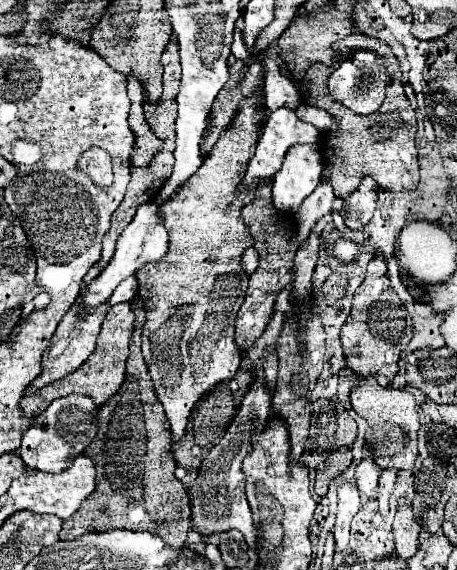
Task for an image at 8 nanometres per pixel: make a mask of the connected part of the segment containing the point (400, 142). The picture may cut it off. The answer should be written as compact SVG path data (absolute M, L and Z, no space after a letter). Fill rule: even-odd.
M363 33L347 35L345 39L333 43L333 49L339 53L339 61L329 67L323 63L313 63L313 67L309 71L305 71L305 81L301 79L301 83L299 83L299 93L303 95L303 99L313 107L325 109L329 115L333 115L333 119L339 125L335 131L321 133L319 149L325 159L321 181L331 183L331 187L339 199L347 199L349 195L353 195L365 177L375 179L375 183L381 189L387 189L391 193L415 191L417 183L419 183L419 163L417 163L417 147L415 147L417 117L415 117L415 109L409 105L409 101L403 93L401 69L399 69L397 57L391 53L391 49L385 41L363 35ZM353 47L371 47L373 51L377 51L385 59L385 67L391 77L391 81L387 83L385 101L371 117L359 117L351 111L331 111L333 103L329 97L329 89L327 89L327 77L339 65L339 61L343 61L345 57L351 57ZM329 149L333 151L331 157L325 153Z

